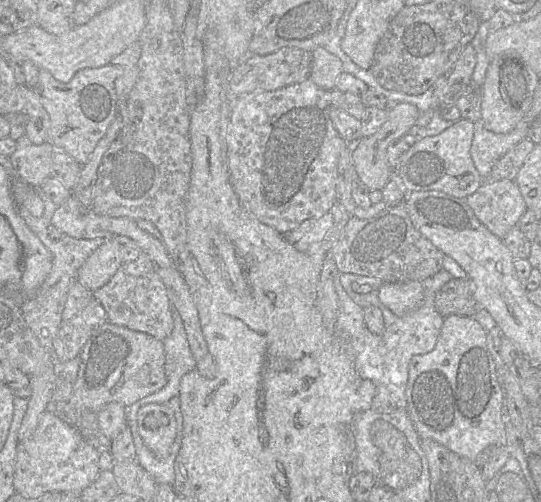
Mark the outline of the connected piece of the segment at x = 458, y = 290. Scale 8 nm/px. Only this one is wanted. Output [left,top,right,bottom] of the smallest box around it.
[435,278,478,317]

